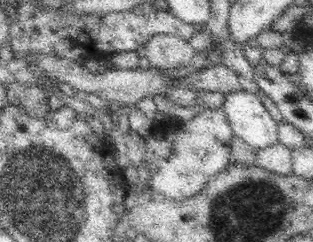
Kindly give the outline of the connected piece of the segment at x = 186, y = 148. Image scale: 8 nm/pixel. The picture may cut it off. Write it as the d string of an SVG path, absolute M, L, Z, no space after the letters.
M202 107L190 120L181 121L181 124L182 127L175 131L169 131L167 127L163 131L153 131L153 135L145 139L142 162L147 188L175 201L197 195L213 176L235 162L230 150L235 134L222 107Z

